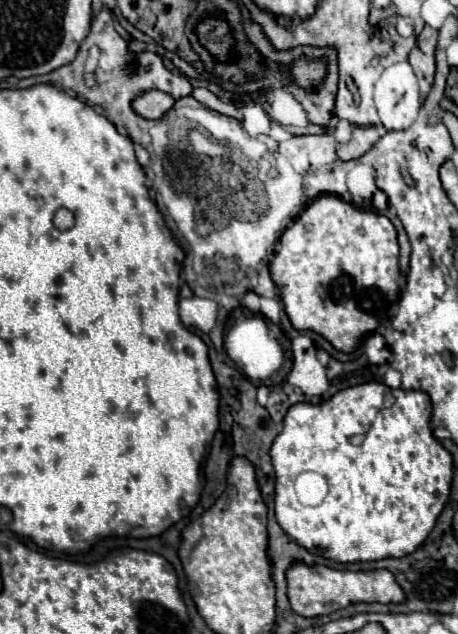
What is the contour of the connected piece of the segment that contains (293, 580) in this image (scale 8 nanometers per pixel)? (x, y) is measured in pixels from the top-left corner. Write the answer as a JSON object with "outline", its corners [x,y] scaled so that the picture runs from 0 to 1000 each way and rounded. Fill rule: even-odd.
{"outline":[[[646,888],[629,904],[629,945],[638,961],[659,973],[699,973],[721,970],[738,961],[760,957],[764,951],[873,951],[882,948],[882,932],[865,923],[865,913],[843,897],[821,897],[803,904],[773,901],[734,901],[707,891],[672,894],[664,888]]]}

